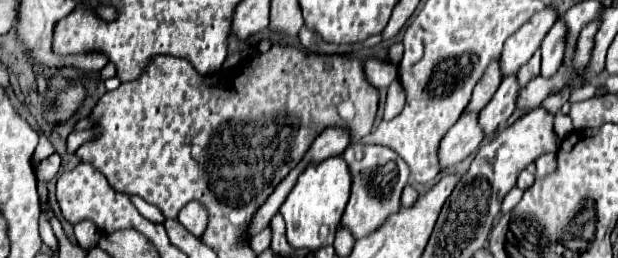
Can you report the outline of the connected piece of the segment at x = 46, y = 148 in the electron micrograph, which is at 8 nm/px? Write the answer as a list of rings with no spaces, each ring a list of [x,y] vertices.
[[[40,135],[40,143],[38,143],[36,151],[34,151],[34,157],[42,161],[42,159],[46,159],[46,157],[50,157],[50,155],[54,155],[54,147],[52,147],[52,143],[50,143],[44,135]]]

